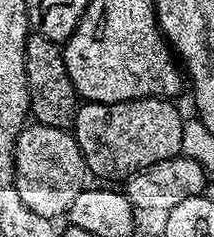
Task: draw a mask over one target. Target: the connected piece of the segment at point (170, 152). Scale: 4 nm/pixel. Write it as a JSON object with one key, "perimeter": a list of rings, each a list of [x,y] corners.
{"perimeter":[[[137,98],[131,102],[88,102],[83,101],[78,107],[76,112],[76,120],[72,127],[72,133],[74,139],[78,141],[78,147],[82,153],[82,158],[86,162],[86,169],[91,175],[94,174],[98,178],[119,178],[119,180],[125,180],[130,177],[131,174],[140,172],[140,168],[148,168],[148,164],[156,164],[160,160],[168,160],[175,157],[181,148],[181,132],[184,123],[183,116],[178,115],[178,110],[174,107],[175,103],[170,100],[163,100],[161,98]]]}

